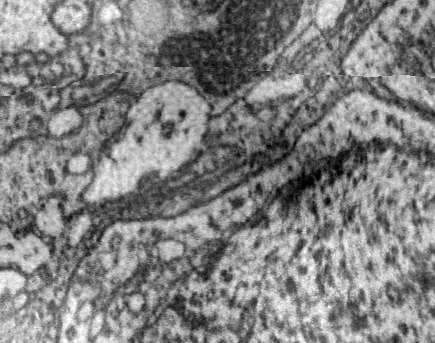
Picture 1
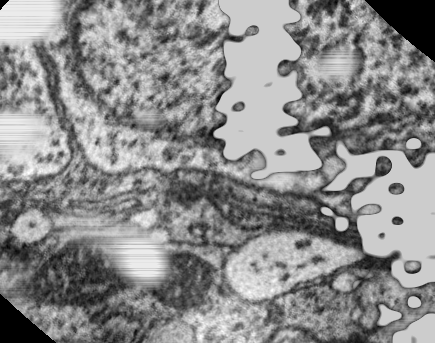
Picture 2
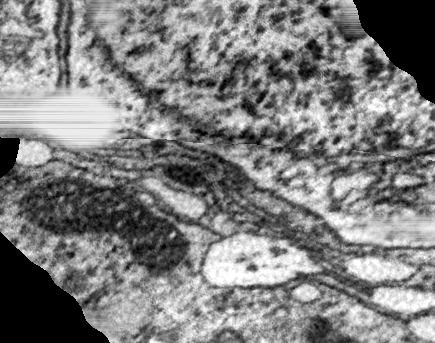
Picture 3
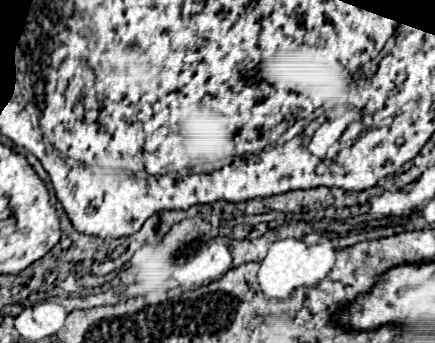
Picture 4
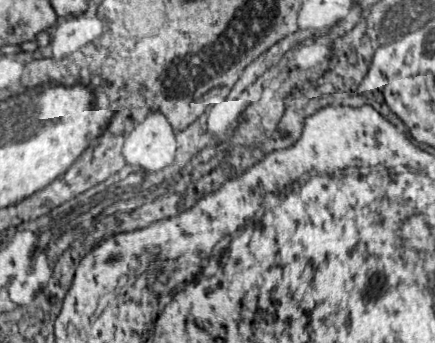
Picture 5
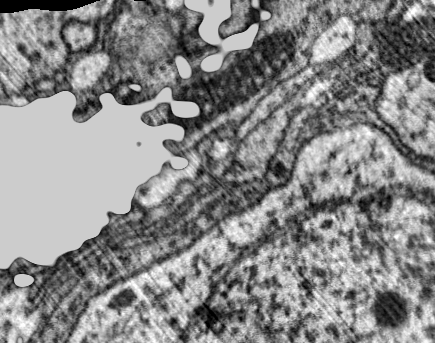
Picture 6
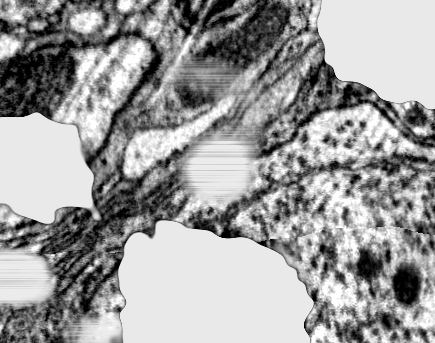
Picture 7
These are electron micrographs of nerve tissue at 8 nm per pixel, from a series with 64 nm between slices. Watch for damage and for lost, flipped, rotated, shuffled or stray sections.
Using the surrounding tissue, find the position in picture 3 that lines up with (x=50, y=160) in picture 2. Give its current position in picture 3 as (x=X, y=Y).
(x=35, y=88)

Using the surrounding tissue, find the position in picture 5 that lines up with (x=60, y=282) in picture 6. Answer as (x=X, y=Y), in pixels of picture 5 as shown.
(x=55, y=242)

